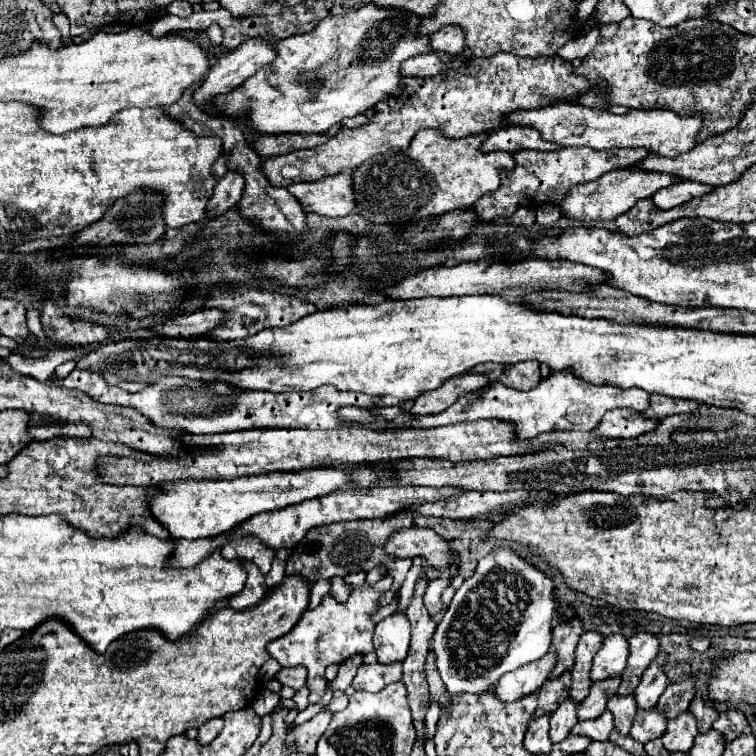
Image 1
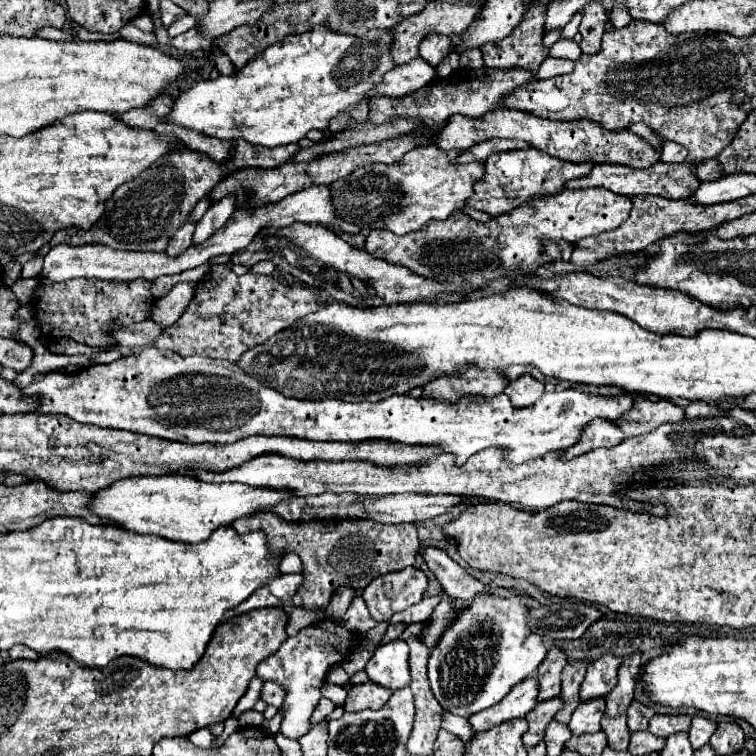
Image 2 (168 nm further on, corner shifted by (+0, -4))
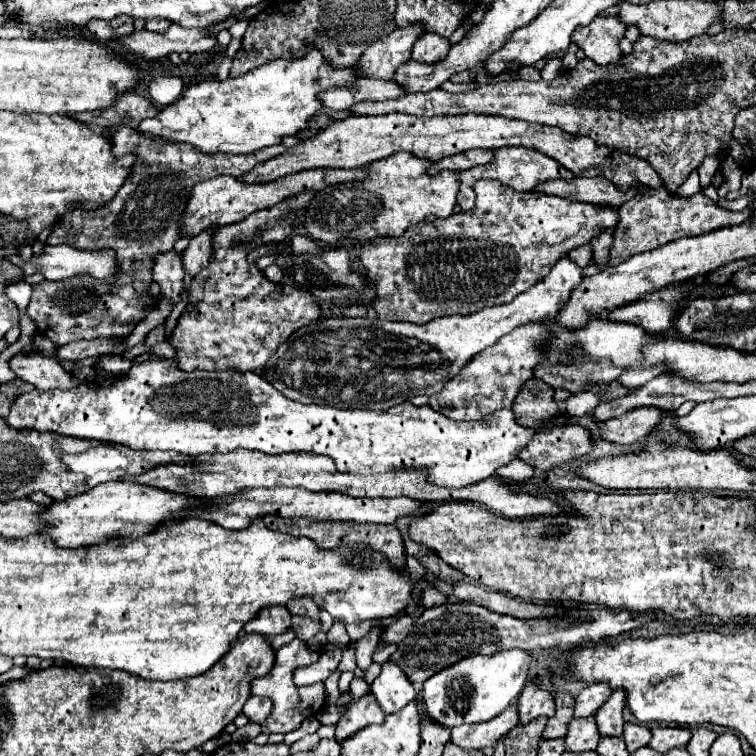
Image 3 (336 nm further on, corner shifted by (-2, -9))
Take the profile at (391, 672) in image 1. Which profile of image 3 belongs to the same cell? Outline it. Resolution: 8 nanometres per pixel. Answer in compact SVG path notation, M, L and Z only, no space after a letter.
M364 694L362 698L358 698L356 702L352 702L348 706L348 710L342 714L340 722L336 724L336 740L344 740L348 736L352 736L354 732L362 730L364 726L370 724L382 724L384 722L384 710L376 704L374 694Z

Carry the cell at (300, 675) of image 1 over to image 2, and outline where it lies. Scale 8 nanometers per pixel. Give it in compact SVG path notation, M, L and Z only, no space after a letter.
M264 683L262 693L260 693L260 699L266 705L274 705L276 709L280 709L282 699L284 699L284 691L282 691L282 687L278 687L278 683Z

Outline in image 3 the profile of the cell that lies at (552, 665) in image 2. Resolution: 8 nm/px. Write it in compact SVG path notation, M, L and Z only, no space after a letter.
M530 680L524 686L522 696L518 698L518 712L520 712L520 724L528 724L538 716L554 716L556 704L554 694L546 690L538 680Z

